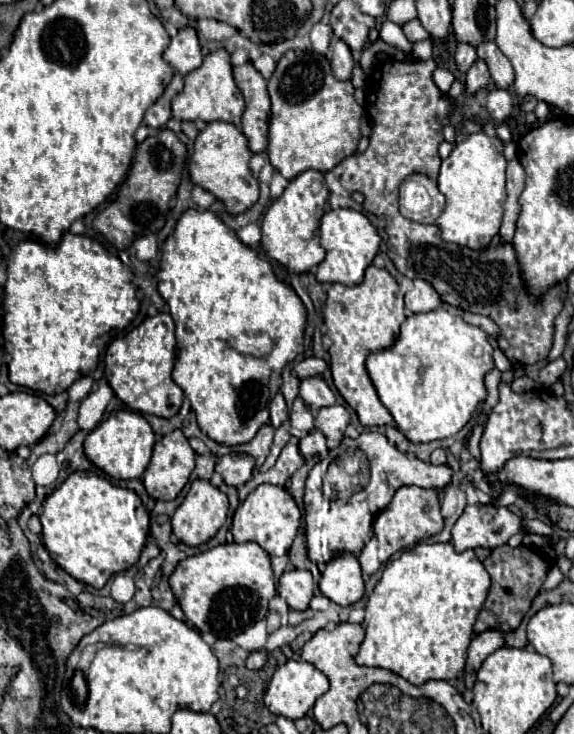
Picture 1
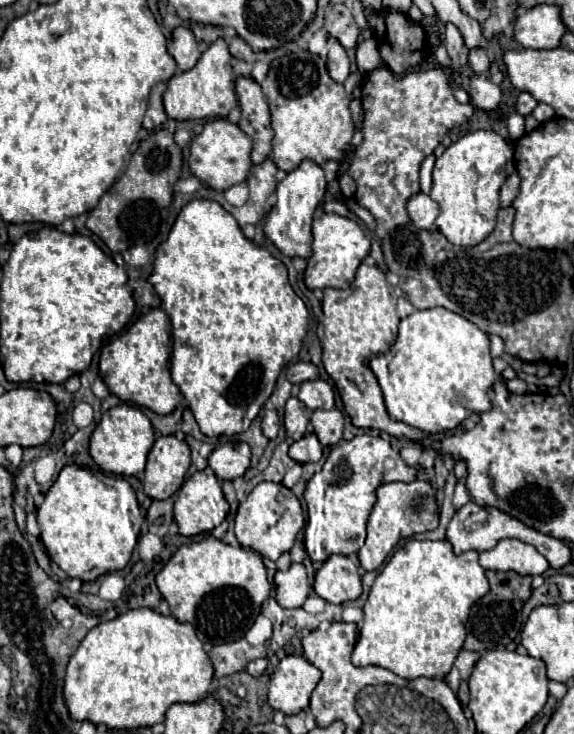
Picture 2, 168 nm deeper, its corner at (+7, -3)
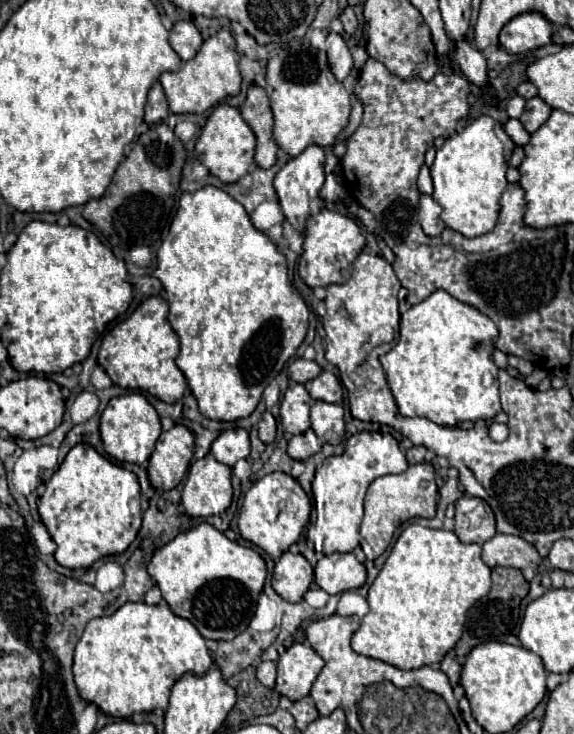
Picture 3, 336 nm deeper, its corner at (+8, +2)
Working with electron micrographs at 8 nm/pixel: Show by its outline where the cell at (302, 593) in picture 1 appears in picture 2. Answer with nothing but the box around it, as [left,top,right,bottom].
[276,564,310,608]

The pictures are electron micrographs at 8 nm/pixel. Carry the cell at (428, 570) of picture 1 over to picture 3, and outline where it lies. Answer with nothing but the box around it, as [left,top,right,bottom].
[351,523,491,669]

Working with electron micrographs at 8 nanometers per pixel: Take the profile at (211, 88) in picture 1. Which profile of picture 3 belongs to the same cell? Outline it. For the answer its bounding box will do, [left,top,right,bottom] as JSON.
[161,29,241,113]

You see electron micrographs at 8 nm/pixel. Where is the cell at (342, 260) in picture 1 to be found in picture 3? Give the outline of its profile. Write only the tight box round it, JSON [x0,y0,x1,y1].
[299,209,365,287]

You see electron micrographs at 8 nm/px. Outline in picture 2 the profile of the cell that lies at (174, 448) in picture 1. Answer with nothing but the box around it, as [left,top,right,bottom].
[144,436,190,500]

